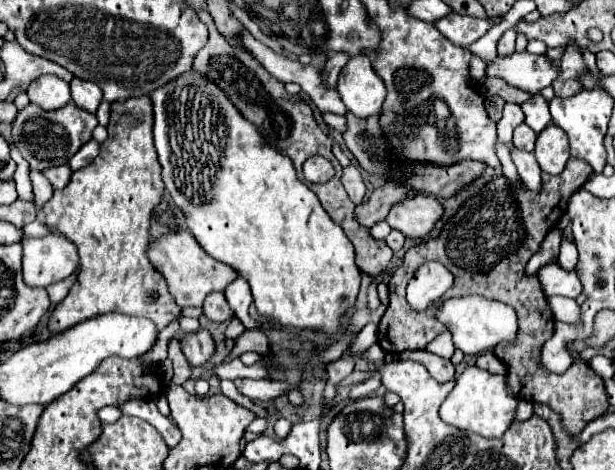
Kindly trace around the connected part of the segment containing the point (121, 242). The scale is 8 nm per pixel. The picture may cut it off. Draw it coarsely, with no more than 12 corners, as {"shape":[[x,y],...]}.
{"shape":[[152,99],[112,103],[100,155],[42,207],[80,255],[50,315],[180,307],[150,263]]}

